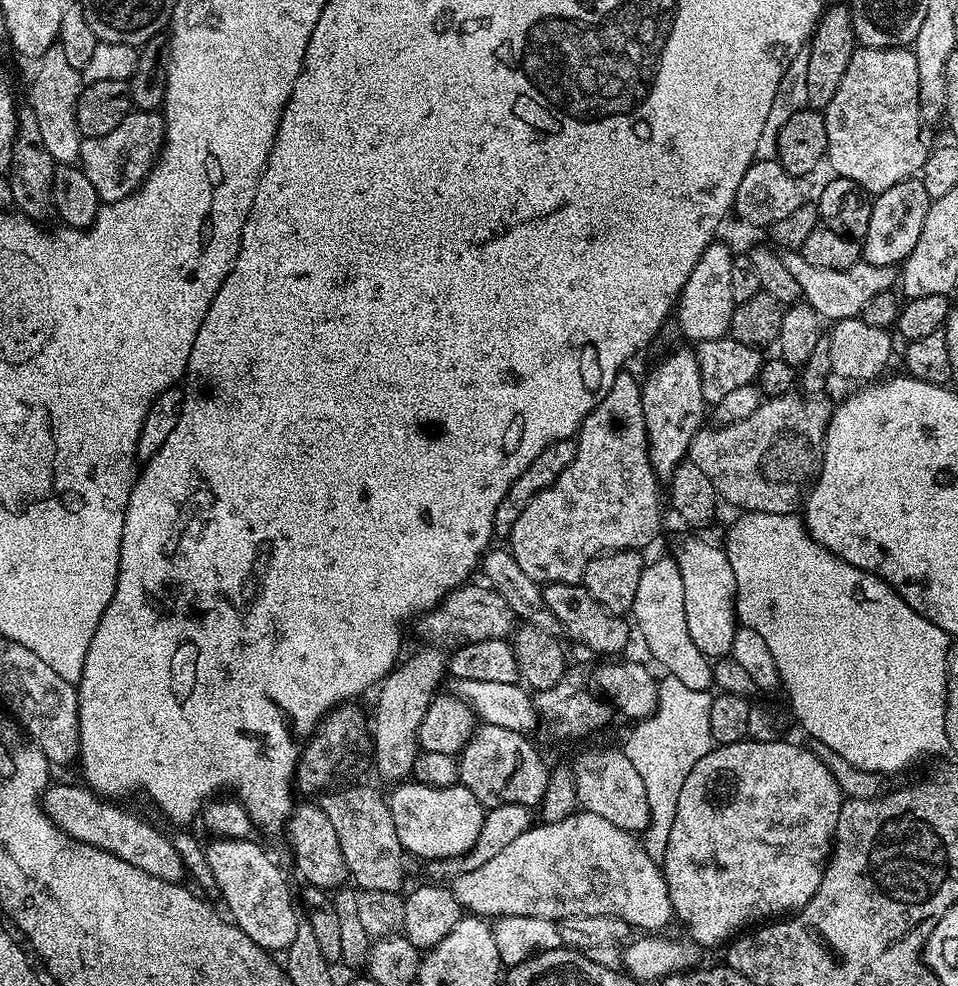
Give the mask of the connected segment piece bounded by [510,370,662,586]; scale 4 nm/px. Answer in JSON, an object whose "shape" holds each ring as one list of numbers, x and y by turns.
{"shape":[[621,370,614,378,614,386,608,391,606,398,602,398,602,402,598,402,598,406,580,424,580,430,575,437,575,442,576,457,574,458,574,462,570,462,570,466,566,466,566,470,562,470,560,477,549,488,539,492,524,507,522,514,518,514,518,518,512,527,512,535,510,537,512,556,517,560,518,566,522,568,523,573,541,586,550,584,579,584,584,579,586,566,595,556,599,556,605,552,619,552,621,550,644,550,644,547,655,538,656,531,660,528,660,492,662,496,662,484,656,475,656,471,652,468,650,454,648,453,648,435,646,434,646,422,644,421,644,411,642,410,641,381,639,379,635,380,628,373,628,370]]}

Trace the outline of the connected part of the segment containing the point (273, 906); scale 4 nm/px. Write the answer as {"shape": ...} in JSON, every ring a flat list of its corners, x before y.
{"shape":[[213,839,208,844,207,858,216,879,218,892,224,895,224,904,232,911,231,919,269,954,283,953,291,948,298,934,301,917,296,916,298,904,292,901,284,872,255,844,247,839]]}

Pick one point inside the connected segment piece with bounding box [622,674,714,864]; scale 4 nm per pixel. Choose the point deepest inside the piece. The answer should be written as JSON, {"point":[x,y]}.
{"point":[663,748]}

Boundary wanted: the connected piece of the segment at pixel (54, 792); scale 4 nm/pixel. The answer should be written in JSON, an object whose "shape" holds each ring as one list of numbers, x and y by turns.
{"shape":[[53,783,42,796,42,807,52,823,72,840,100,848,130,862,131,865,168,884,181,884,188,876,186,864,171,839,152,825,114,805,85,785]]}

